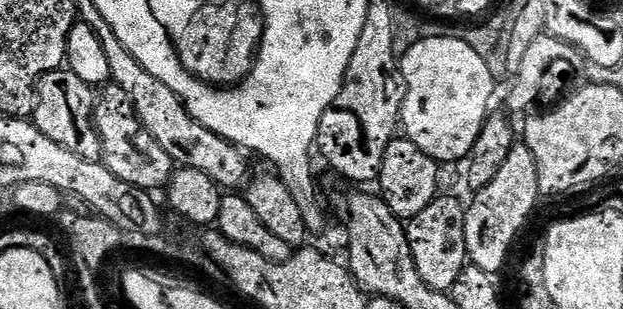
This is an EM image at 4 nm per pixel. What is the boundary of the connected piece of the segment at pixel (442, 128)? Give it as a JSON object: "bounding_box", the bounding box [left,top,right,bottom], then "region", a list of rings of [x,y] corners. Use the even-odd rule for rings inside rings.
{"bounding_box":[399,35,494,163],"region":[[[456,35],[422,37],[408,48],[399,57],[399,81],[405,84],[405,98],[399,101],[400,132],[435,163],[456,163],[471,151],[485,125],[494,70]]]}

